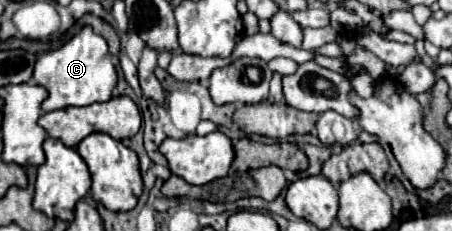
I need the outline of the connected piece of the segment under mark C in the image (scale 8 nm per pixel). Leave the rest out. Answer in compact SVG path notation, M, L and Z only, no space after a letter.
M84 27L76 37L56 51L48 51L38 57L34 67L34 83L48 91L48 99L42 103L42 111L56 111L64 107L82 107L98 101L108 101L116 87L116 69L112 65L106 41Z

